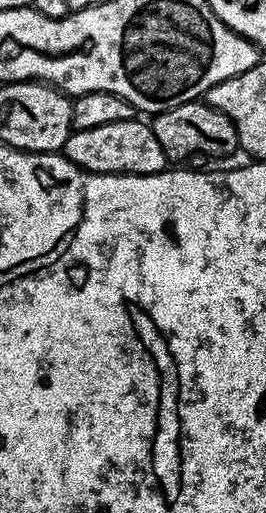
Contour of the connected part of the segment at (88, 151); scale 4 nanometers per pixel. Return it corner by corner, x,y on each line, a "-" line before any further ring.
147,120
105,123
102,127
90,127
90,131
74,131
66,139
63,156
79,169
88,173
129,173
130,175
154,175
165,172
169,160
158,143
151,124

